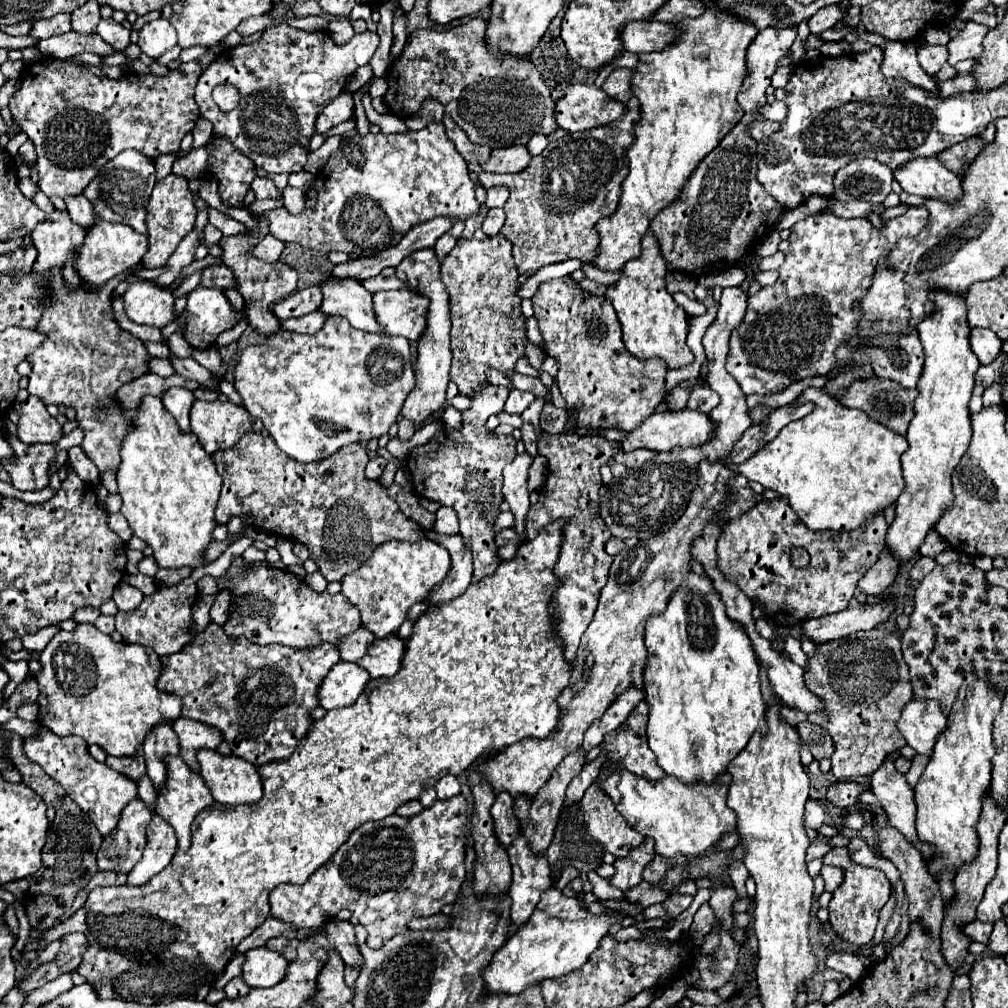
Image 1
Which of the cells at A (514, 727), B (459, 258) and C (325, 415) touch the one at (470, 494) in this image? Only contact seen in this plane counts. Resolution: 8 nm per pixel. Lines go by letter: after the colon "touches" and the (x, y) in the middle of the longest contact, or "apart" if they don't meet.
A: touches (489, 575)
B: touches (481, 389)
C: apart

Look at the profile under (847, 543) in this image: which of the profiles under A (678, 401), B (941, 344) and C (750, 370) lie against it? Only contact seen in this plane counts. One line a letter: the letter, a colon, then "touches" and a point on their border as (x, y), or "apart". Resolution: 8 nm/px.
A: apart
B: touches (885, 536)
C: apart

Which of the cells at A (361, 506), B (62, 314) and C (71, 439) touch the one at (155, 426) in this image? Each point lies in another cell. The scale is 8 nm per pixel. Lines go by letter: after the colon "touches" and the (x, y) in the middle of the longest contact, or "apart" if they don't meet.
A: touches (220, 488)
B: touches (122, 444)
C: apart

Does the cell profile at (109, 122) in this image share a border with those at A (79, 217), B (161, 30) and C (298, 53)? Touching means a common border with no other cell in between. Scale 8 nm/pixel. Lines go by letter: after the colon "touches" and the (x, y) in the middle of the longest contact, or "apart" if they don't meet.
A: touches (73, 195)
B: apart
C: touches (194, 94)

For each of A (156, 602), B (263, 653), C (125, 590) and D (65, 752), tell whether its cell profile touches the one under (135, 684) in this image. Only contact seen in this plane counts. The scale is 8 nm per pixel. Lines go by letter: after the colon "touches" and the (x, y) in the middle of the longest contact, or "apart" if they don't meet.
A: touches (145, 646)
B: touches (167, 691)
C: apart
D: touches (65, 736)

